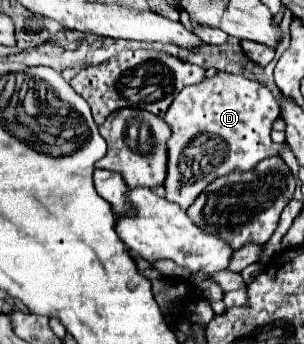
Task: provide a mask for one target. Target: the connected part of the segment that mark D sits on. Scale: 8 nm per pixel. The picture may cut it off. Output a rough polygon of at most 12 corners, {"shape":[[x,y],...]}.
{"shape":[[242,75],[184,87],[166,201],[186,211],[214,179],[282,155],[278,103]]}

